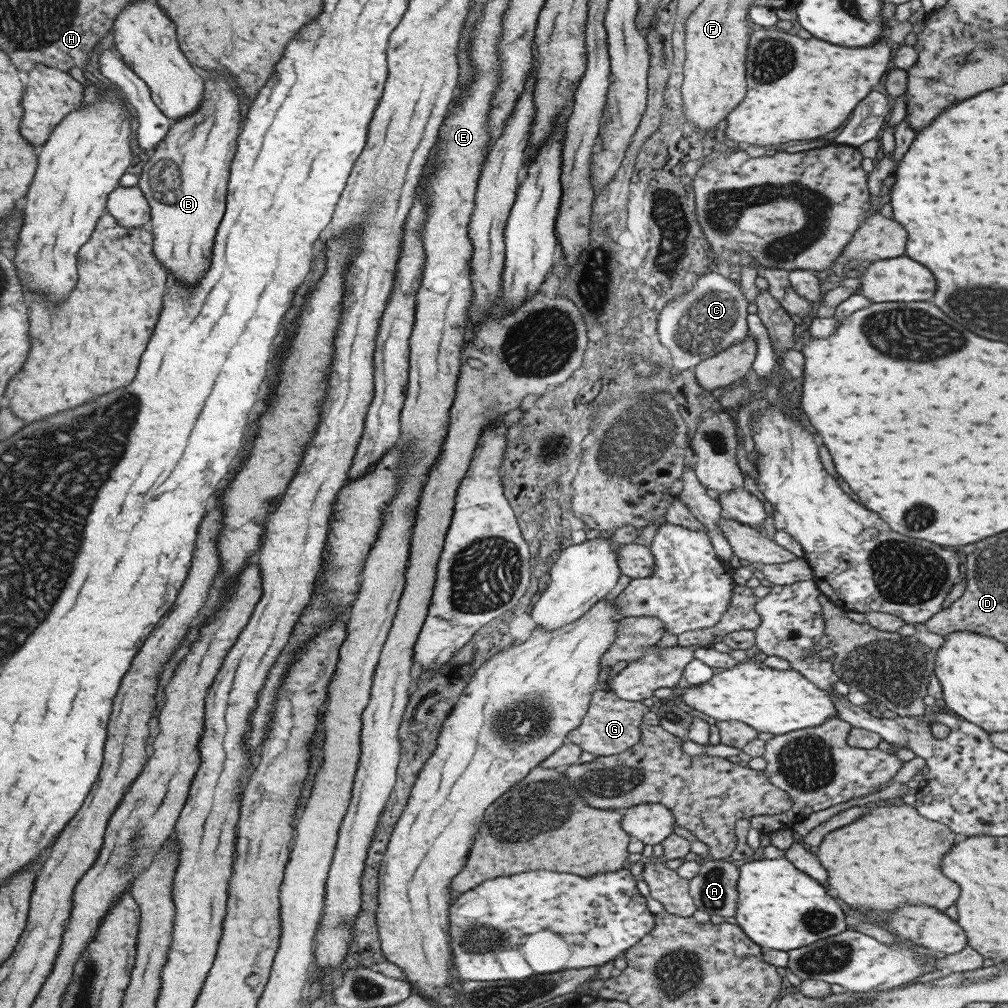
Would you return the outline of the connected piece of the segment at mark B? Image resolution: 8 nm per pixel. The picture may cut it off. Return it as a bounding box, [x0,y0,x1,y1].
[140,72,241,287]

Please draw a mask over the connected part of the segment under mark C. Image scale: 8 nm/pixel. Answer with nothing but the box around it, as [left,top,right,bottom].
[657,272,747,375]

